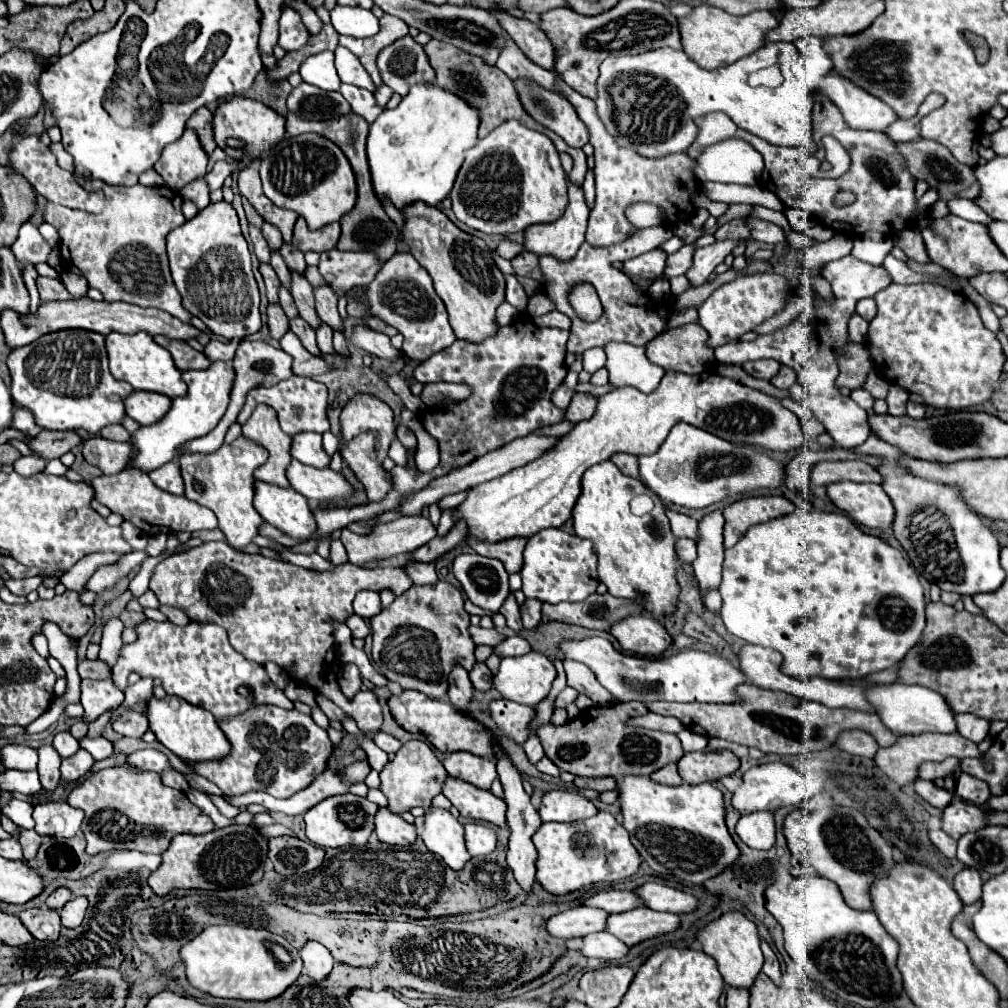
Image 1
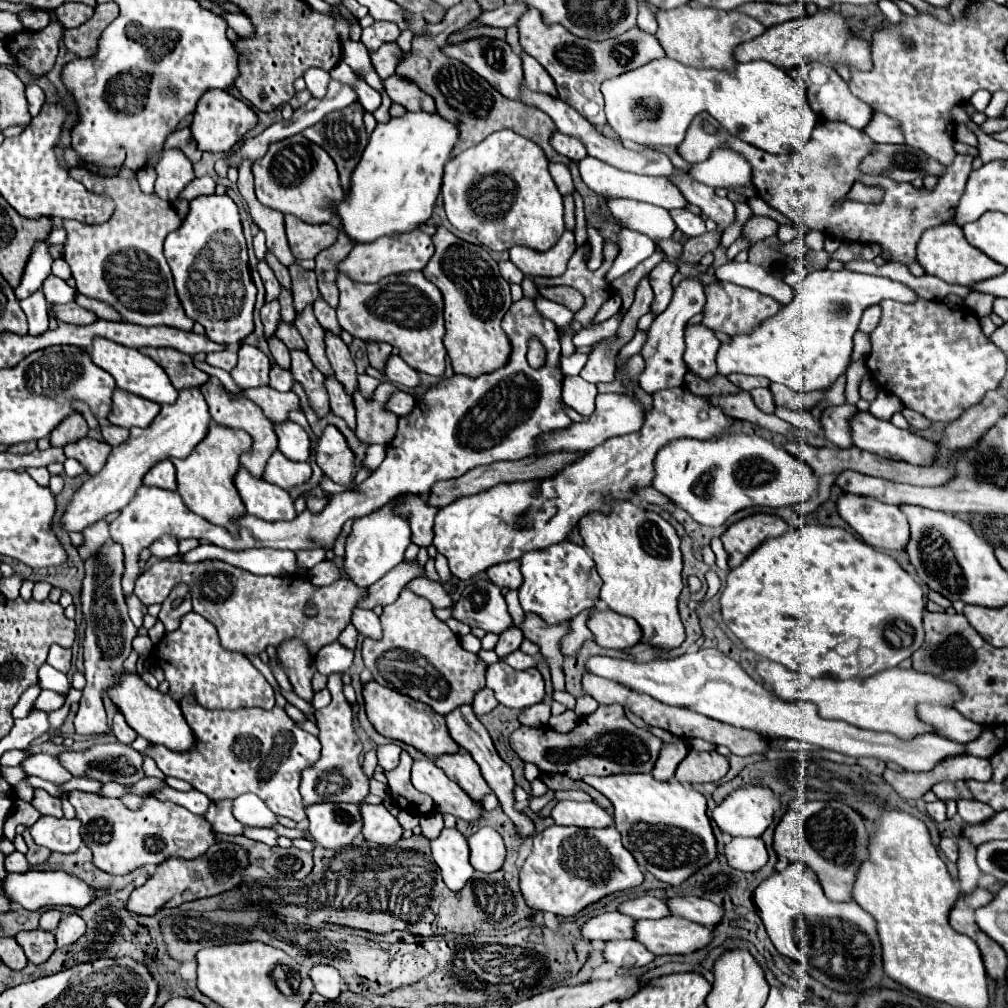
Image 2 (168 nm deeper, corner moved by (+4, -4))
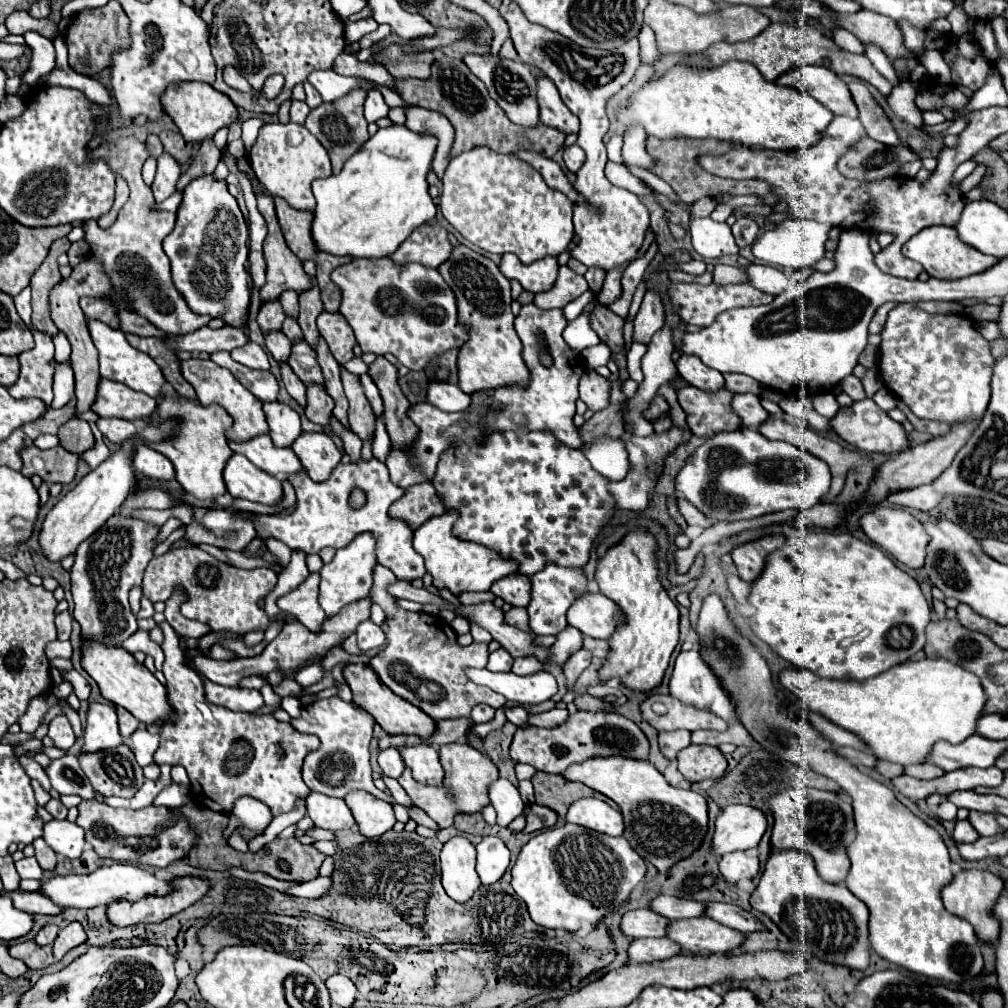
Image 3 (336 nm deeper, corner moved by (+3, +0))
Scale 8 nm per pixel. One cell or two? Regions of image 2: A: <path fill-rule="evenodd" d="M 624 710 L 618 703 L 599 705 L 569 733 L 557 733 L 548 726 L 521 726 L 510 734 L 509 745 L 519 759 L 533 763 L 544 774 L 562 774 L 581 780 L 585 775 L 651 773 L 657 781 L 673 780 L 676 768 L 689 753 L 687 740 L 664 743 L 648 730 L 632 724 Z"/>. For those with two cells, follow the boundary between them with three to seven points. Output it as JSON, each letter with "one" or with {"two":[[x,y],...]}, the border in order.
{"A":{"two":[[664,743],[651,768],[651,772]]}}

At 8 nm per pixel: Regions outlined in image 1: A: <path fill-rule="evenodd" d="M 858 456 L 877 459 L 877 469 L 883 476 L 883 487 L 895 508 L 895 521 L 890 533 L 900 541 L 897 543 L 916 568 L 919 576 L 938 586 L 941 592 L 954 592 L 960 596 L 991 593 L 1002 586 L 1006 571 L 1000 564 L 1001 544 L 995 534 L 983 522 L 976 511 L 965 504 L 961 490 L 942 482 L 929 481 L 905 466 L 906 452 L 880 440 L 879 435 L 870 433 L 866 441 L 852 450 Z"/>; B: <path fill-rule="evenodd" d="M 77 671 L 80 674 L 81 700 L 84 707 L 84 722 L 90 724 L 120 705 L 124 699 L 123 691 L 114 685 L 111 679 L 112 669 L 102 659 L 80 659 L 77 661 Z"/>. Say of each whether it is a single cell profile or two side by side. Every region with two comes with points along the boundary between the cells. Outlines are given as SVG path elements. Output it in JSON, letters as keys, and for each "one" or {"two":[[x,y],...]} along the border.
{"A":"one","B":{"two":[[110,678],[95,679],[86,677],[81,679]]}}

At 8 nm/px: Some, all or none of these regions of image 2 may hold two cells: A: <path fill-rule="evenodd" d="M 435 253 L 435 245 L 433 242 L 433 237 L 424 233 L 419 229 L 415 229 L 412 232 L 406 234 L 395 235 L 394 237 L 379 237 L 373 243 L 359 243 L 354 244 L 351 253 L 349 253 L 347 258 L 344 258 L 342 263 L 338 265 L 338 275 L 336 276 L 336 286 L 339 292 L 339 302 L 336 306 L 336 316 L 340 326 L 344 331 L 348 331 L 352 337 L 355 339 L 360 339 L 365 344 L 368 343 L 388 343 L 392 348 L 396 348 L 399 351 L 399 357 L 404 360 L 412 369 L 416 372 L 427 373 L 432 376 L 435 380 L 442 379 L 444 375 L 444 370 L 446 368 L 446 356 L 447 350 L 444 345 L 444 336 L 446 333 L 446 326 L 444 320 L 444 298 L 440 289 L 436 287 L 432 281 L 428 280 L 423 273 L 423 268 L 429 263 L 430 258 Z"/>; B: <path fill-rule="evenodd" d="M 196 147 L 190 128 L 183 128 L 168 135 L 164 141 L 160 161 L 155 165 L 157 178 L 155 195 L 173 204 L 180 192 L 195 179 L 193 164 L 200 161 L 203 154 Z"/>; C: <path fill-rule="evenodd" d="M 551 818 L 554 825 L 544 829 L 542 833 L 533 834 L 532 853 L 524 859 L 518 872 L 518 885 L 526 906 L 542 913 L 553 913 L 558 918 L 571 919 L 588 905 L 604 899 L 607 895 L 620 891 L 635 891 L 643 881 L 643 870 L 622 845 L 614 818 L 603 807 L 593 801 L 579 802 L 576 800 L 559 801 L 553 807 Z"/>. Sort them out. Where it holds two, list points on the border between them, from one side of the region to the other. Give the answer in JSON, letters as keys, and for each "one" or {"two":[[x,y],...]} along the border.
{"A":{"two":[[422,270],[388,274],[370,283],[359,282],[344,272],[338,272]]},"B":{"two":[[163,150],[177,148],[192,164]]},"C":{"two":[[554,824],[594,828],[602,828],[612,823],[614,824]]}}

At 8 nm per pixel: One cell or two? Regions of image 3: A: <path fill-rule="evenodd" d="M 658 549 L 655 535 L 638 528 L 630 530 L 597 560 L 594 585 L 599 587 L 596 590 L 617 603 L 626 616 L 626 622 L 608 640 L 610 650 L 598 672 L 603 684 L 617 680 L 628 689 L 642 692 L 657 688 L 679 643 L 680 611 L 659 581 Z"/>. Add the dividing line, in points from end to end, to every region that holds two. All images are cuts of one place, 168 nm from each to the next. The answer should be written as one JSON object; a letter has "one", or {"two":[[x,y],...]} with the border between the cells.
{"A":"one"}

